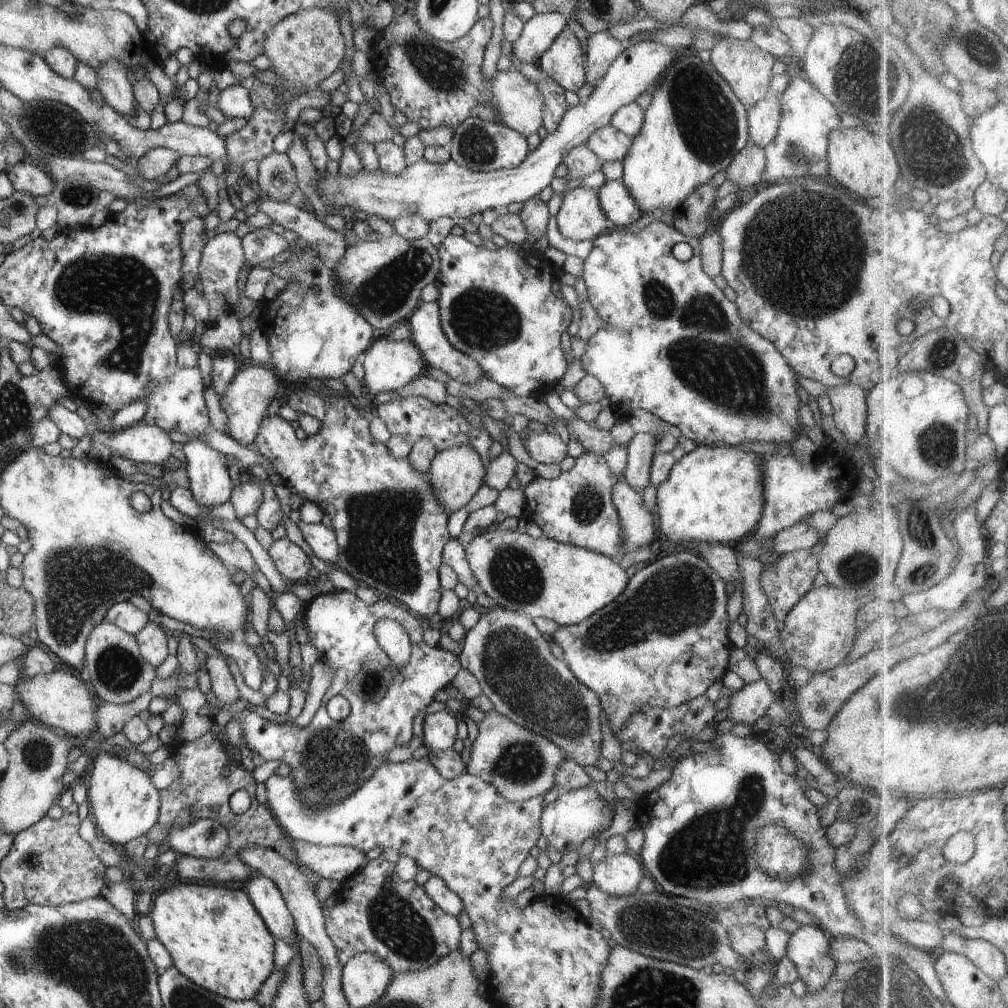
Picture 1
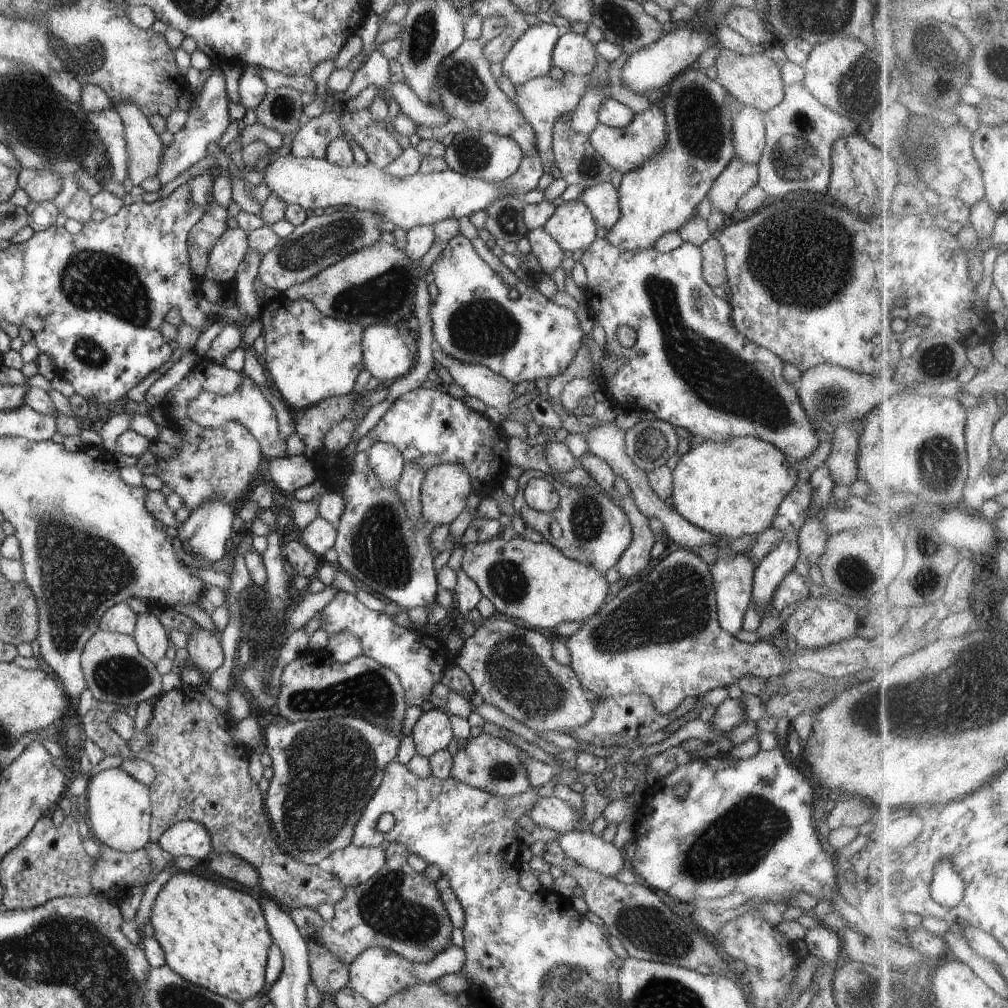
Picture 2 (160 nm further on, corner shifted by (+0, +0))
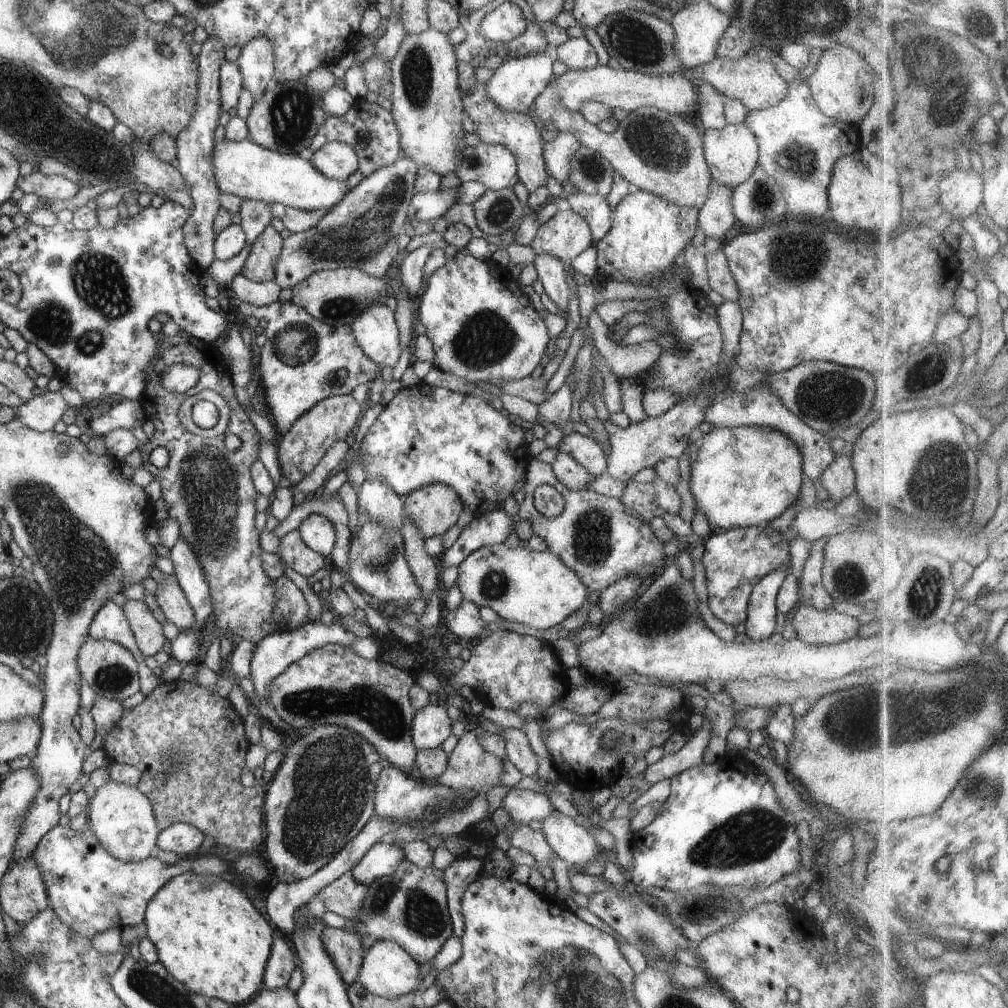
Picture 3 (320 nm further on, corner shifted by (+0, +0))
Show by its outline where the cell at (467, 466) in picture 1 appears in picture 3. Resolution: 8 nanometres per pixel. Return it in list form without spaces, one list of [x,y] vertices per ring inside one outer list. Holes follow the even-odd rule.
[[[434,482],[422,486],[405,497],[406,512],[424,539],[444,536],[456,525],[464,504],[452,486]]]

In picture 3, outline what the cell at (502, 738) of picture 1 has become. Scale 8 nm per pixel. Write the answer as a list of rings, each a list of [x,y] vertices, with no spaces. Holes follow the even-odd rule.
[[[465,732],[462,734],[456,748],[449,754],[449,760],[446,770],[441,776],[436,778],[438,785],[446,786],[458,792],[466,790],[476,790],[479,793],[488,792],[493,786],[502,784],[501,779],[506,775],[504,760],[490,754],[478,742],[474,732]]]

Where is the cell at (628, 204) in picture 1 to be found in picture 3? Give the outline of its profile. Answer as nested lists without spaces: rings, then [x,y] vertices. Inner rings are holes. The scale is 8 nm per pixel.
[[[569,189],[568,197],[563,205],[586,218],[586,222],[588,222],[591,229],[592,238],[596,242],[609,234],[614,208],[608,204],[606,196],[588,195]]]

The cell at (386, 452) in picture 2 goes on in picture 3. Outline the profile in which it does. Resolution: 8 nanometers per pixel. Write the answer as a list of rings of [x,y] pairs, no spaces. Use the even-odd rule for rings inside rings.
[[[367,477],[357,495],[359,525],[376,522],[384,528],[402,528],[405,497],[396,494],[388,482],[382,478]]]

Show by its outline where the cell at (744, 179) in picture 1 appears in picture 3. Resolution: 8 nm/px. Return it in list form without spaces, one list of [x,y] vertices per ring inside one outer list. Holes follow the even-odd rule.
[[[711,180],[710,196],[700,208],[697,227],[706,238],[717,238],[724,242],[728,232],[736,222],[732,211],[732,188]]]

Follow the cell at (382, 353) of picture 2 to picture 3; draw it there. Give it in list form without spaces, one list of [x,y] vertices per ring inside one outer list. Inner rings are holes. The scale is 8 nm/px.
[[[374,302],[360,316],[355,316],[351,328],[364,354],[381,368],[396,367],[401,356],[395,313],[385,304]]]

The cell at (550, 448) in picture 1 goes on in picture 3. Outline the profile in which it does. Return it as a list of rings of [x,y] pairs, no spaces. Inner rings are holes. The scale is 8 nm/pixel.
[[[558,452],[556,458],[549,464],[554,472],[554,477],[559,481],[561,488],[565,490],[587,490],[586,486],[596,480],[584,466],[566,454]]]

